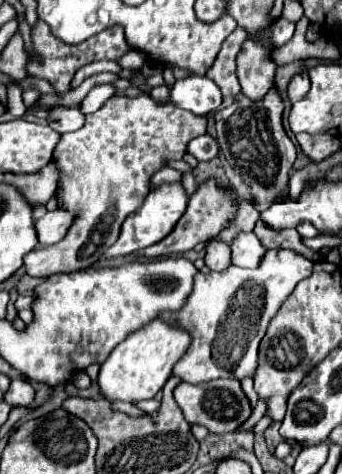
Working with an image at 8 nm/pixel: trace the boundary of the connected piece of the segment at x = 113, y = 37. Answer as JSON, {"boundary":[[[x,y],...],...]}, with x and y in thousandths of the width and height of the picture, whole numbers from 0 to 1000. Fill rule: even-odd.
{"boundary":[[[114,42],[108,55],[96,59],[91,84],[96,84],[102,110],[114,110],[114,114],[126,118],[126,131],[102,131],[102,127],[85,122],[79,148],[85,148],[85,156],[102,160],[102,165],[137,165],[137,169],[161,181],[167,198],[190,198],[190,194],[208,190],[208,181],[202,181],[202,177],[208,177],[208,165],[213,165],[213,156],[219,156],[237,139],[249,139],[249,135],[260,135],[260,131],[278,131],[278,127],[348,127],[365,110],[377,110],[377,97],[371,97],[371,89],[365,89],[360,59],[354,59],[354,55],[313,59],[313,63],[289,68],[289,72],[278,72],[278,76],[254,80],[249,89],[219,93],[219,97],[167,84],[167,80],[161,80],[155,72],[143,72],[143,68],[149,68],[143,55],[126,51],[120,42]]]}

